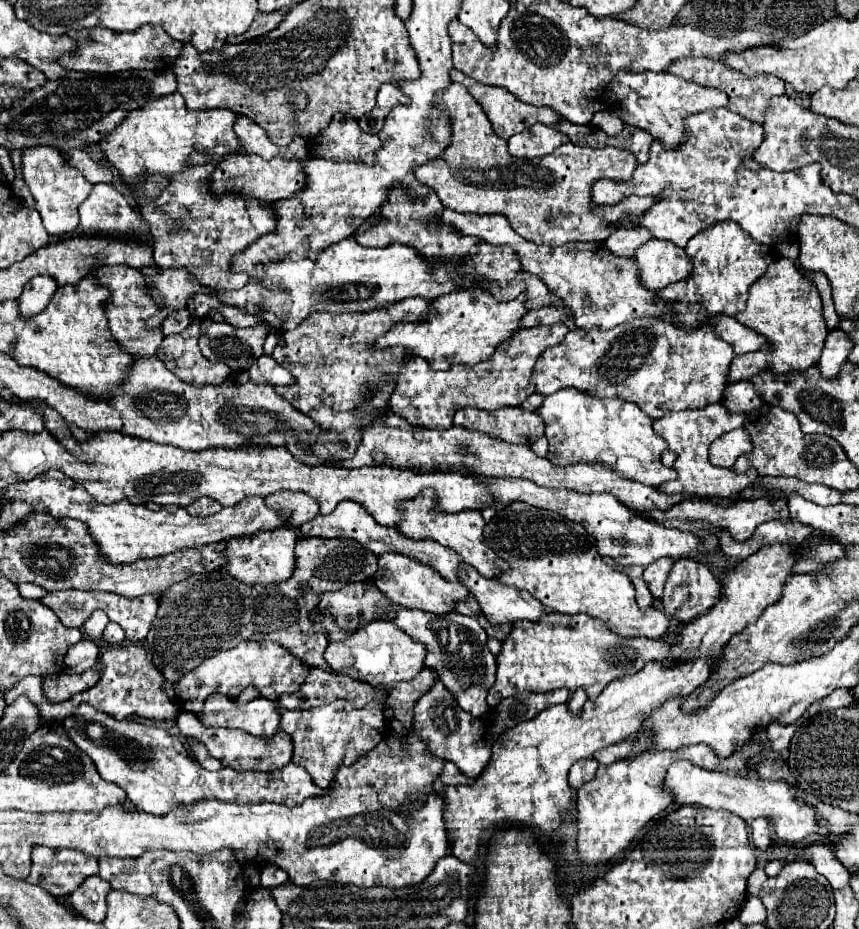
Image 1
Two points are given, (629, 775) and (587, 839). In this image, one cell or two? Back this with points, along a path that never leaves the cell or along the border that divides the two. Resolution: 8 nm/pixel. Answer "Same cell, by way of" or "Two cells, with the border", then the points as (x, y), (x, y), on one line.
Same cell, by way of (634, 780)

